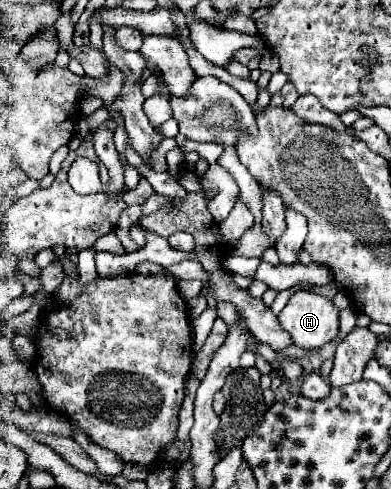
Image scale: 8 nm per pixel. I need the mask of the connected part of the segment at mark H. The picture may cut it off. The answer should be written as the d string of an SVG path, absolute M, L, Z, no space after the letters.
M300 290L290 296L288 304L284 310L278 314L278 322L282 330L286 330L292 338L292 342L300 348L312 350L312 348L322 348L326 342L334 340L338 336L338 308L324 296Z

